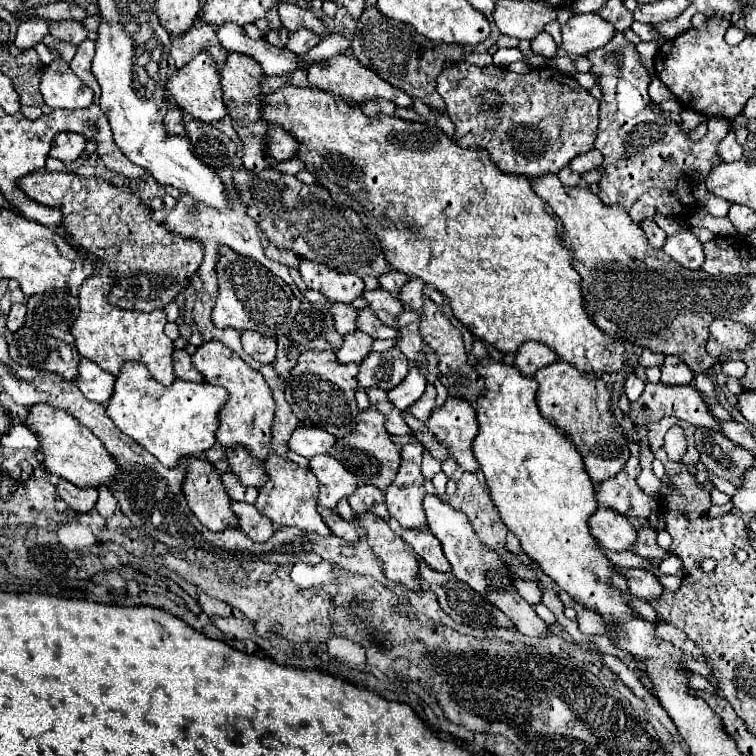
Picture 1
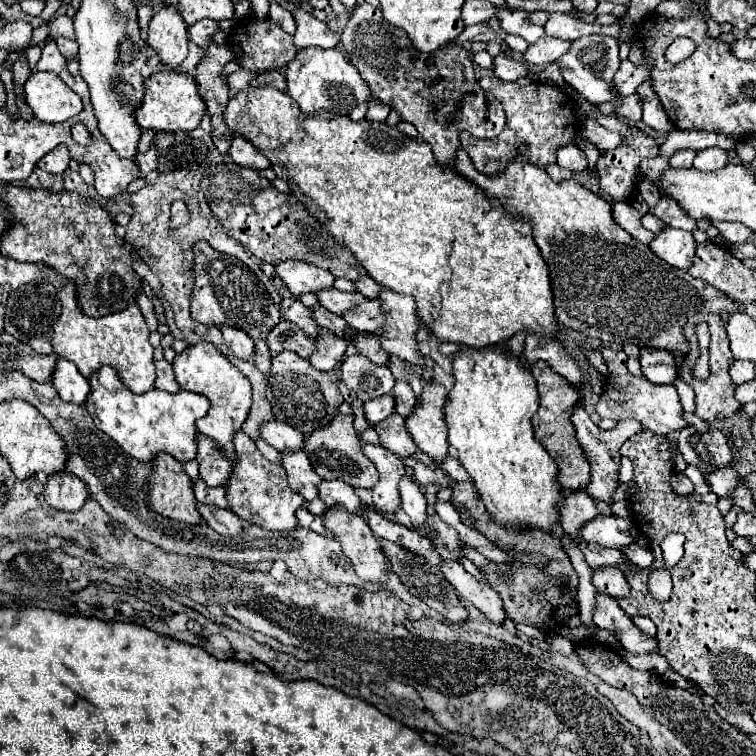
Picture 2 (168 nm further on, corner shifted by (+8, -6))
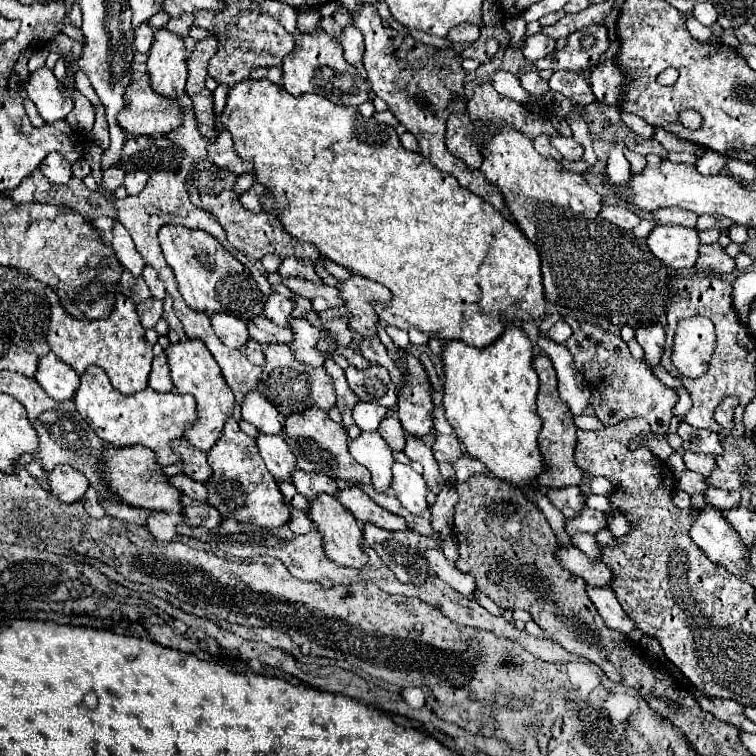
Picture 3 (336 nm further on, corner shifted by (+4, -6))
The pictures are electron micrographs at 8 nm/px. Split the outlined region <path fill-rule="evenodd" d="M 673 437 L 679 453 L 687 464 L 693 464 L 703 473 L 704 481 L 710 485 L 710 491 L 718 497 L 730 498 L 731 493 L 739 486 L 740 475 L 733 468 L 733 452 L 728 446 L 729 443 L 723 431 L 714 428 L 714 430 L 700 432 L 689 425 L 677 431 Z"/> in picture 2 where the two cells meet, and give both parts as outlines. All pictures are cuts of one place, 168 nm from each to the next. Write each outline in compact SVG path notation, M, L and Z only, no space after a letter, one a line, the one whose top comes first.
M689 425L677 431L673 437L687 464L693 464L702 473L733 463L733 452L723 431L714 428L700 432Z
M729 465L713 471L703 472L704 481L710 485L710 491L718 497L730 498L731 493L739 486L740 475Z

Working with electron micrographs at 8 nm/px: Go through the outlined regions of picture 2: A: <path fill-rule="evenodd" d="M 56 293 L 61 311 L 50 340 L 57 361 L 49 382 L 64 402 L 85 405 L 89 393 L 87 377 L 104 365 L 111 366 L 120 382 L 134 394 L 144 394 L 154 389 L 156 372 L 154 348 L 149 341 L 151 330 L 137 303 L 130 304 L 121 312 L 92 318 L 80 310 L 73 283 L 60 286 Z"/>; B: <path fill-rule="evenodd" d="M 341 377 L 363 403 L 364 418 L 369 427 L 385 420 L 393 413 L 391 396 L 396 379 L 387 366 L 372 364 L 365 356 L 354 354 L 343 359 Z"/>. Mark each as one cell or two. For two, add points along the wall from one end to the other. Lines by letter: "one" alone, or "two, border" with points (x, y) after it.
A: two, border (57, 357), (61, 356), (70, 360), (76, 366), (79, 373), (86, 377)
B: two, border (390, 394), (379, 395), (363, 403)

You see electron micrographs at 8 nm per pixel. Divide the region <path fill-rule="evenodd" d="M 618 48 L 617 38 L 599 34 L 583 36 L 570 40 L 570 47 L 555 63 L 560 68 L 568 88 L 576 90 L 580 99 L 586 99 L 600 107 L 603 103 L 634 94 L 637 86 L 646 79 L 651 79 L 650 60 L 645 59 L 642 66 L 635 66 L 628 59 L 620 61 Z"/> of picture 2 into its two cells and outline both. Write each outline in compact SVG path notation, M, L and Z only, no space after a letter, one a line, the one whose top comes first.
M599 34L583 36L570 40L570 47L556 60L562 72L562 78L568 88L578 92L580 99L586 99L591 104L600 107L618 99L612 87L612 79L617 74L621 61L618 57L618 39Z
M645 59L645 63L642 66L635 66L630 60L621 60L620 67L618 68L617 74L612 79L611 89L618 95L618 98L628 97L636 92L636 87L640 86L646 79L651 79L652 64L650 60Z

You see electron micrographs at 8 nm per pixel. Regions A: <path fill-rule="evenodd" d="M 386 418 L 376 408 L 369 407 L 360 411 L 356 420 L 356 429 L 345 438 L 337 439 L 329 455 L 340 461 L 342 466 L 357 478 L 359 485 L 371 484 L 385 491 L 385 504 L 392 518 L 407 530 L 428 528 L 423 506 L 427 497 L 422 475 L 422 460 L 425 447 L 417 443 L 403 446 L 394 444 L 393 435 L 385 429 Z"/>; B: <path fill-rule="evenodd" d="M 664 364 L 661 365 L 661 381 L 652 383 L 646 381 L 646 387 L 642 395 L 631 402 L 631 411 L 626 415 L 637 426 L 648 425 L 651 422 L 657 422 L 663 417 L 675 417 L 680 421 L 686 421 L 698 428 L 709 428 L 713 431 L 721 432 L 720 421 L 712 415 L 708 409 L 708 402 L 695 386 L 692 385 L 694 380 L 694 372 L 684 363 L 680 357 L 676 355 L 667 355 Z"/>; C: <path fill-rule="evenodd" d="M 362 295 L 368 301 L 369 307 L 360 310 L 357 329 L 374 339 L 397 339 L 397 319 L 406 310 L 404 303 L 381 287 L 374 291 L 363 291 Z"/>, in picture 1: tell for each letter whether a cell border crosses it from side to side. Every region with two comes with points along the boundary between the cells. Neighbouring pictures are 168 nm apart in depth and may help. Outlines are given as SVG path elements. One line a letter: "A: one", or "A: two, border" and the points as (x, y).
A: two, border (401, 446), (399, 467), (395, 477), (385, 490)
B: two, border (661, 382), (676, 384), (690, 384)
C: two, border (369, 307), (384, 323), (398, 331)

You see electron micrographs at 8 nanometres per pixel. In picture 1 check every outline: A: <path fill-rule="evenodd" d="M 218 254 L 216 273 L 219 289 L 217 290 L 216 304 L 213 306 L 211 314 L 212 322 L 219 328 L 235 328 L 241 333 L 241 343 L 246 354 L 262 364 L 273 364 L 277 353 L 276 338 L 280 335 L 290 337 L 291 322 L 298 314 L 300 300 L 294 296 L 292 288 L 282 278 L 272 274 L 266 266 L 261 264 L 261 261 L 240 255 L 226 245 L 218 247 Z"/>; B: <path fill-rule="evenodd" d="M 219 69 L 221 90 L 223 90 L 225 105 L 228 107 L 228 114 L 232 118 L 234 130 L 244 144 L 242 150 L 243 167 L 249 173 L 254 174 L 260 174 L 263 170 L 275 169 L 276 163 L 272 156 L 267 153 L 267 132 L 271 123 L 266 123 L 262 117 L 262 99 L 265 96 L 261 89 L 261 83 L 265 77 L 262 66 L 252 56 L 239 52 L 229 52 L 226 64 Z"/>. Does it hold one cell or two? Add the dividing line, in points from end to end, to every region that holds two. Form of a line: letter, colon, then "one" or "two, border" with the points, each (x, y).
A: two, border (241, 333), (246, 329), (251, 329), (275, 339)
B: one

